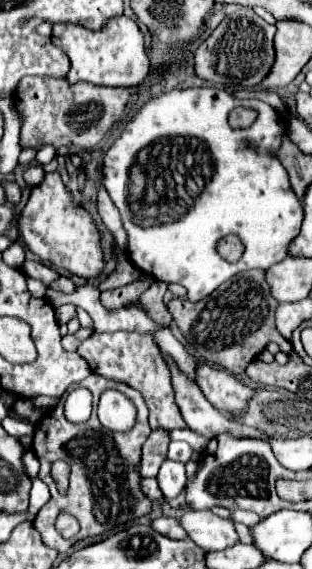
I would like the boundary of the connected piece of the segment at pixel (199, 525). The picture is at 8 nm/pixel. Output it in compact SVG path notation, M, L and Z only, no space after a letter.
M187 511L181 519L191 541L205 551L223 551L239 543L233 519L223 519L211 511Z

